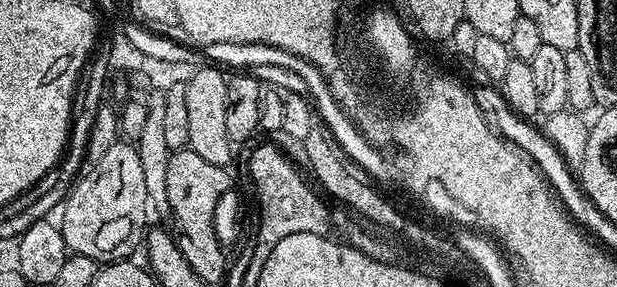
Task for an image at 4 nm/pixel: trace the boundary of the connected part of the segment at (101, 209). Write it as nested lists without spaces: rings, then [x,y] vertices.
[[[120,139],[88,169],[87,174],[84,172],[78,178],[80,181],[72,187],[63,205],[61,228],[68,250],[97,263],[114,263],[130,258],[138,245],[140,248],[149,228],[149,202],[138,148]]]

